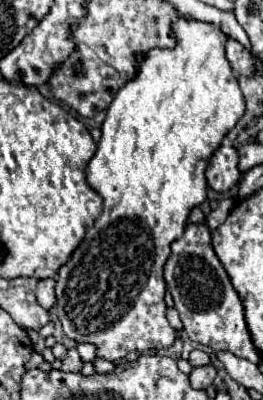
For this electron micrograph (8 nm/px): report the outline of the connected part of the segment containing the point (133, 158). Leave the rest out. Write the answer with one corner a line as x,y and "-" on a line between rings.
179,16
179,18
173,20
171,30
173,30
173,36
177,40
175,48
171,48
171,50
167,50
167,48
151,48
149,52
137,52
135,54
137,76
133,80
129,80
117,92
117,96
113,98
113,102
107,108
107,116
105,116
105,122
101,126
101,140
97,144
97,152
89,160
87,170
85,170
89,186
103,196
105,208
103,208
103,214
95,220
95,226
87,230
83,242
77,246
77,250
73,252
69,262
57,274
57,288
55,288
55,292
57,292
57,314
59,314
59,320
61,320
61,326
63,326
65,334
69,334
69,338
73,338
75,342
91,342
91,344
95,344
99,358
105,358
109,362
121,360
129,352
135,352
135,350
139,354
143,354
147,350
169,348
175,342
177,332
169,326
169,320
165,316
167,306
165,306
165,300
163,300
165,290
167,290
165,288
165,280
163,280
163,266
165,266
165,262
167,262
167,258
171,254
169,246
171,246
173,240
177,240
183,234
191,208
199,206
201,202
207,200
207,182
205,182
207,162
209,162
211,154
219,148
219,144
225,138
225,134
235,126
235,122
245,112
245,98
243,98
243,94
239,90
237,78
233,76
231,64
225,58
225,42
227,42
229,36
221,30
221,26
211,24
211,22
201,22
201,20
195,20
195,18

